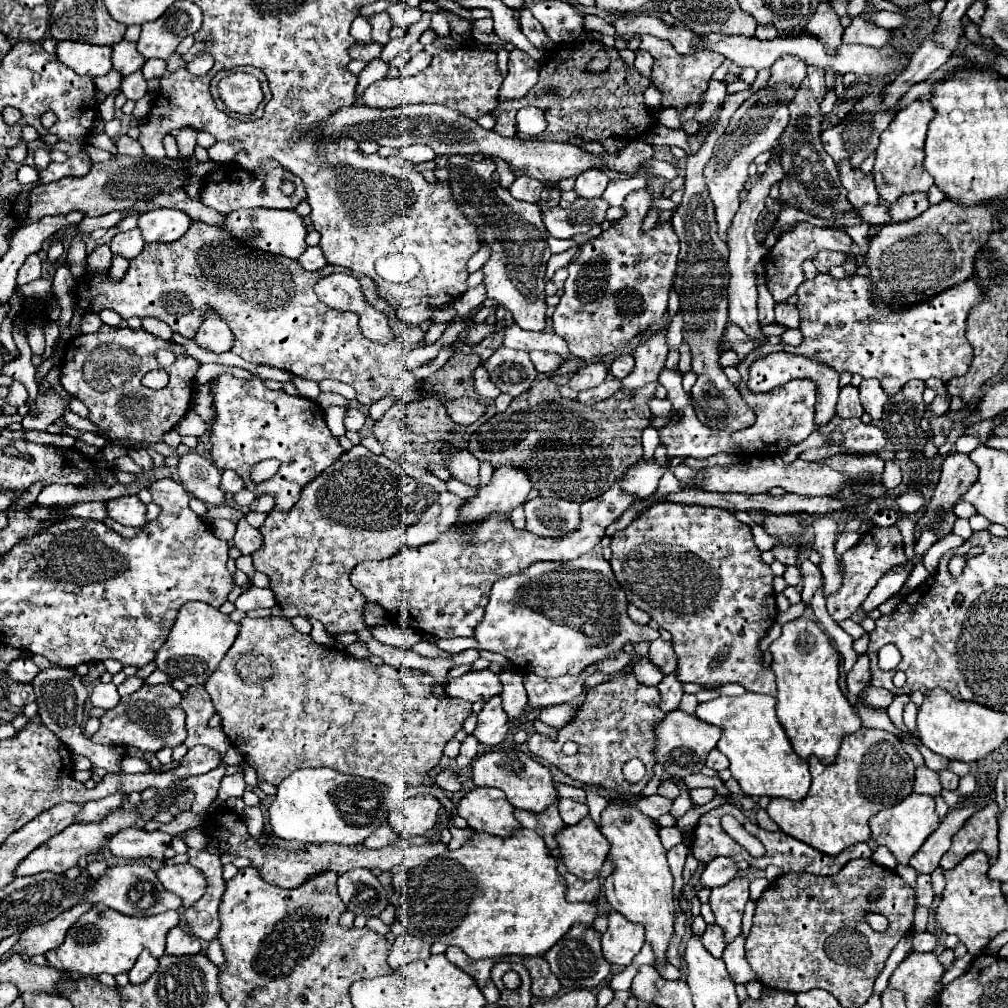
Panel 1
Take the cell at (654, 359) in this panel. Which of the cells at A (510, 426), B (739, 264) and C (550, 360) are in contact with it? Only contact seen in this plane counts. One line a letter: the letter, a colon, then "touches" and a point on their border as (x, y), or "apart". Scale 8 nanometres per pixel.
A: touches (639, 388)
B: apart
C: apart

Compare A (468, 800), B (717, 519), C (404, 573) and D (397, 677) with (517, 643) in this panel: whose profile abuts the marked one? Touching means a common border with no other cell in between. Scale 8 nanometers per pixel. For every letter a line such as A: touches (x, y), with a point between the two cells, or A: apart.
A: apart
B: touches (618, 581)
C: touches (518, 573)
D: apart

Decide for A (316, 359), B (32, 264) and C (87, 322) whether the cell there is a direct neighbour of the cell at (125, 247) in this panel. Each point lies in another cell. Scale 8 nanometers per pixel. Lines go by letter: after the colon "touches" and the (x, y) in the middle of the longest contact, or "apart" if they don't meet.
A: touches (138, 253)
B: apart
C: apart

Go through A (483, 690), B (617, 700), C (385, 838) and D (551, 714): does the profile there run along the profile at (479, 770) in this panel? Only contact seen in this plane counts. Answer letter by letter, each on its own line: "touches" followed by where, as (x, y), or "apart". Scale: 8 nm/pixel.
A: apart
B: touches (529, 750)
C: apart
D: apart

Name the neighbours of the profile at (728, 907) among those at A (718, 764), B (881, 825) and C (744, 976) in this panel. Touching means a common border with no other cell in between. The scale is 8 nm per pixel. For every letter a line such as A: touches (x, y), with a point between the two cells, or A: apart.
A: apart
B: apart
C: touches (735, 938)

